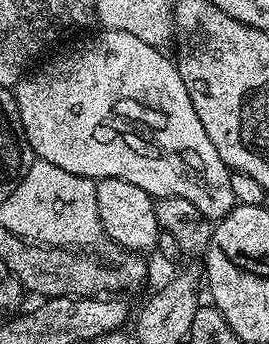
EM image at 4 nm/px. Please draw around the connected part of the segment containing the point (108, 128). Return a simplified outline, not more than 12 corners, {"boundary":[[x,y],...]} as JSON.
{"boundary":[[98,31],[18,82],[37,160],[236,204],[177,64]]}

